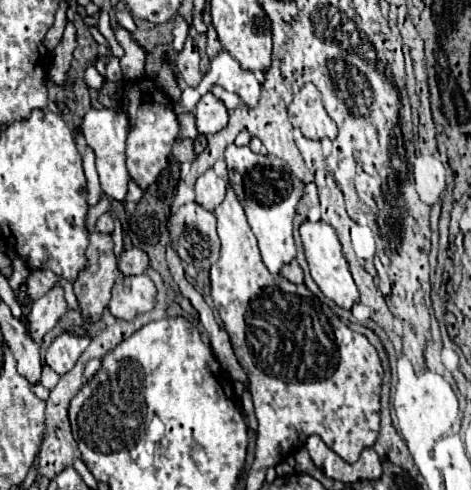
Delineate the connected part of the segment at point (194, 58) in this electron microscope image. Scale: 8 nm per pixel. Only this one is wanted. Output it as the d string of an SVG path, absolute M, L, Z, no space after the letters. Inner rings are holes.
M191 34L185 40L183 50L177 52L177 72L189 86L197 86L203 78L203 74L199 72L199 50Z

